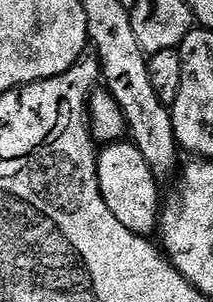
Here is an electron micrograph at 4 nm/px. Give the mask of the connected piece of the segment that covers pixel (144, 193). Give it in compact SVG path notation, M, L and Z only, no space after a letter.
M123 140L103 145L97 151L98 183L104 196L104 204L112 211L112 216L128 228L128 232L150 236L159 229L160 215L164 205L164 194L161 194L158 177L148 168L144 152L136 148L133 141Z

